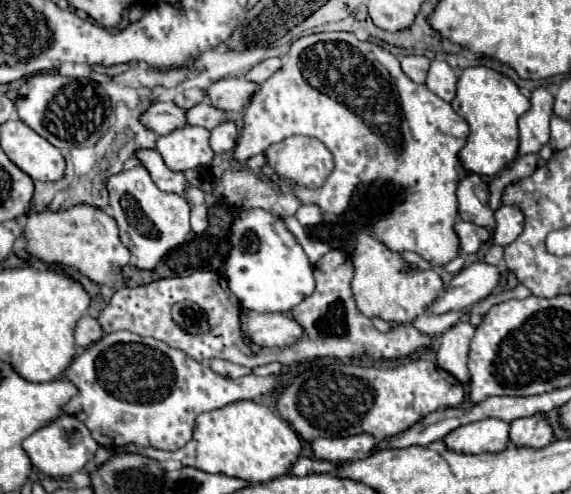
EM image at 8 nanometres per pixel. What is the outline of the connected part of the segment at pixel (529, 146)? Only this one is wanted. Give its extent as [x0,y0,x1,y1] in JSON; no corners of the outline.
[518,87,554,155]

